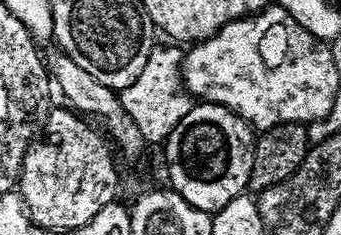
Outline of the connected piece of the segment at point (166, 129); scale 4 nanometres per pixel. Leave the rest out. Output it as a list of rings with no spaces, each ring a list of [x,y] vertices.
[[[167,46],[171,47],[154,47],[149,53],[149,61],[145,61],[145,69],[141,69],[141,77],[137,77],[133,85],[118,92],[121,105],[129,113],[129,117],[133,117],[148,144],[162,144],[167,140],[169,133],[173,133],[177,121],[181,121],[181,117],[185,117],[185,113],[189,113],[193,105],[192,96],[183,82],[184,52],[179,52],[178,46]]]

